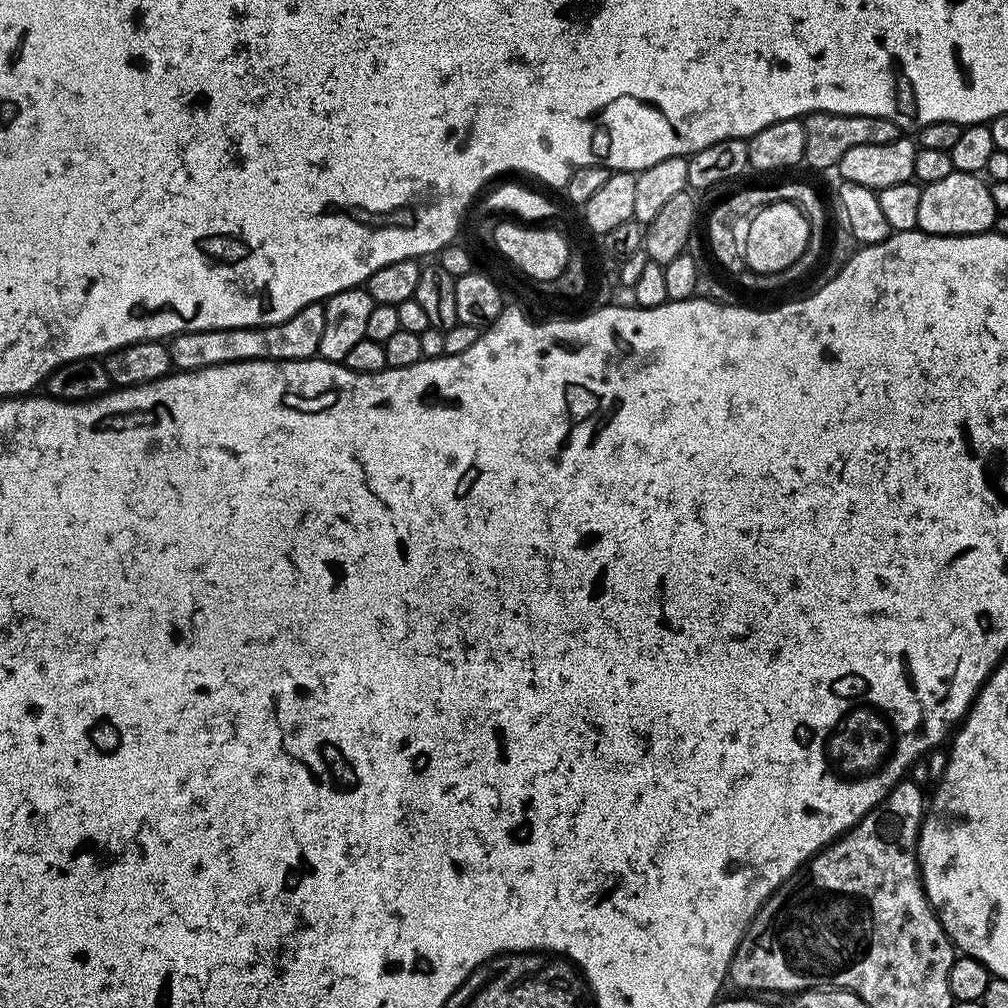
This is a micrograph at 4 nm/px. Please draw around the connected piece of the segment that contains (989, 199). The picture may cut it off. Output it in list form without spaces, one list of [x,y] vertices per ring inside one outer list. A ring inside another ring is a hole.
[[[952,171],[946,178],[921,187],[916,228],[931,236],[977,236],[995,225],[998,215],[992,189],[979,175]]]

